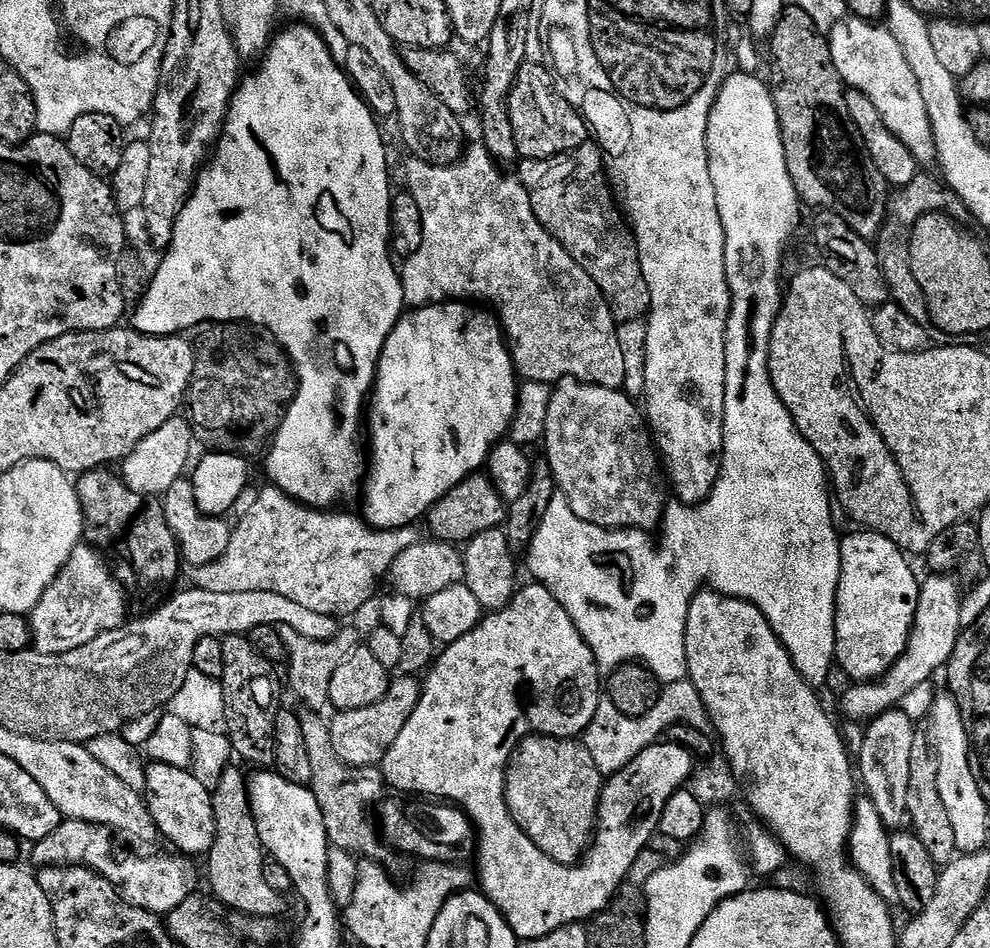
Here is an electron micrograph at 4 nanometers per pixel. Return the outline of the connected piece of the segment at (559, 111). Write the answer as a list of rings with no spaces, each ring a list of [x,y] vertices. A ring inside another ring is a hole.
[[[525,63],[516,75],[516,83],[508,98],[509,120],[513,124],[510,137],[515,151],[524,160],[548,160],[551,156],[562,155],[585,144],[590,136],[590,129],[581,113],[559,95],[553,73],[543,66]]]

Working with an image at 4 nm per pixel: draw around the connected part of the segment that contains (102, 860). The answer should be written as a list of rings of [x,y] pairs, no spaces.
[[[65,819],[46,834],[46,838],[33,843],[32,860],[35,867],[83,866],[99,872],[112,883],[127,903],[148,912],[167,914],[172,912],[188,896],[197,891],[196,868],[191,859],[183,854],[174,856],[119,856],[112,845],[113,833],[101,824]]]

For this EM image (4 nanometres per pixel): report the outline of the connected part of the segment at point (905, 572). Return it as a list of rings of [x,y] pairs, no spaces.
[[[855,530],[840,541],[840,581],[836,591],[836,659],[835,663],[852,682],[868,682],[888,671],[888,667],[904,653],[908,635],[912,633],[914,614],[918,610],[921,581],[908,565],[903,548],[877,532]]]

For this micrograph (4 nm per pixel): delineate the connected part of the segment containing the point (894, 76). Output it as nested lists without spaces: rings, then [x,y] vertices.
[[[848,16],[829,31],[827,45],[832,65],[845,85],[858,89],[870,99],[886,128],[908,145],[917,161],[924,162],[928,155],[931,157],[934,152],[931,122],[921,87],[887,27]]]

